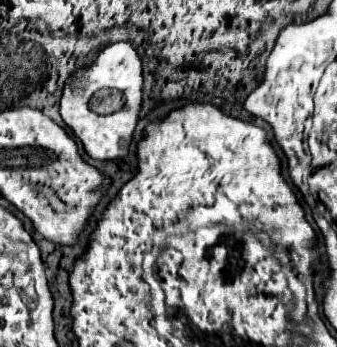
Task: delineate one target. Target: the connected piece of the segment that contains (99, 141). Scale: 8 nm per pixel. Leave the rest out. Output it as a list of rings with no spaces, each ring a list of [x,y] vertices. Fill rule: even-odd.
[[[113,43],[105,49],[101,49],[95,55],[95,61],[91,65],[85,65],[77,69],[63,87],[61,107],[59,113],[65,121],[65,125],[73,131],[73,135],[83,143],[89,157],[107,161],[107,159],[119,159],[129,153],[131,145],[131,133],[135,131],[135,125],[139,121],[139,109],[141,109],[141,59],[137,57],[131,43]],[[109,87],[119,89],[125,93],[125,105],[121,111],[113,115],[97,115],[89,111],[89,99],[95,91]]]

